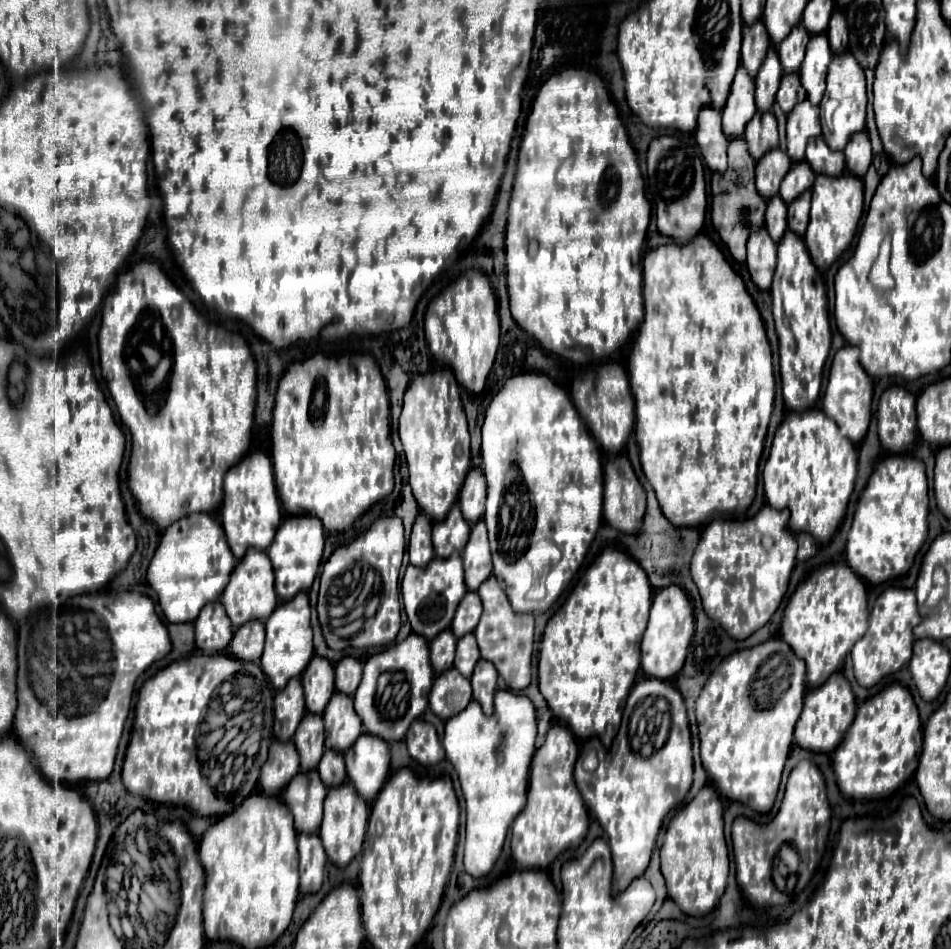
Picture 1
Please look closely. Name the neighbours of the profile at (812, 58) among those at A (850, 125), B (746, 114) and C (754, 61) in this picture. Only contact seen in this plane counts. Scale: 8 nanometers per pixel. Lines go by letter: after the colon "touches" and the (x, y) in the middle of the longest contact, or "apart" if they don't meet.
A: touches (825, 80)
B: apart
C: apart

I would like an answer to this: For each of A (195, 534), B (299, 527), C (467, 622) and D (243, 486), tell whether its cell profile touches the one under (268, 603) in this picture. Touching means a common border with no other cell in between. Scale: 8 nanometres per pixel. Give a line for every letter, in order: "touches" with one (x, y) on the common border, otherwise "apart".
A: touches (229, 580)
B: touches (273, 575)
C: apart
D: touches (251, 548)

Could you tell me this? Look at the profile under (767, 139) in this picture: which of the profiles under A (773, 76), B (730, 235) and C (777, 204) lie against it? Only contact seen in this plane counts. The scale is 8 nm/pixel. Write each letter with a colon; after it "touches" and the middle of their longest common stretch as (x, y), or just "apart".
A: touches (763, 112)
B: touches (749, 150)
C: apart

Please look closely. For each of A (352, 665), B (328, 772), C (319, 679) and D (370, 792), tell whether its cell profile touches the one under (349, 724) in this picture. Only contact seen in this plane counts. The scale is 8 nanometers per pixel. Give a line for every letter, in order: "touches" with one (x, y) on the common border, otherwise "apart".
A: touches (344, 693)
B: touches (334, 751)
C: touches (327, 703)
D: touches (353, 744)

